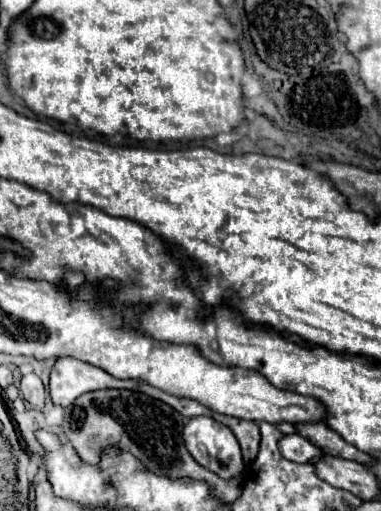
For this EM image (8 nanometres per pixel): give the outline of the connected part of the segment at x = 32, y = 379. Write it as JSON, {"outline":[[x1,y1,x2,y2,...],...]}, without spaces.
{"outline":[[27,373,27,375,21,377,19,391,21,391,23,399,33,409,43,409,43,405,45,405,45,387,43,387,41,379,35,373]]}

